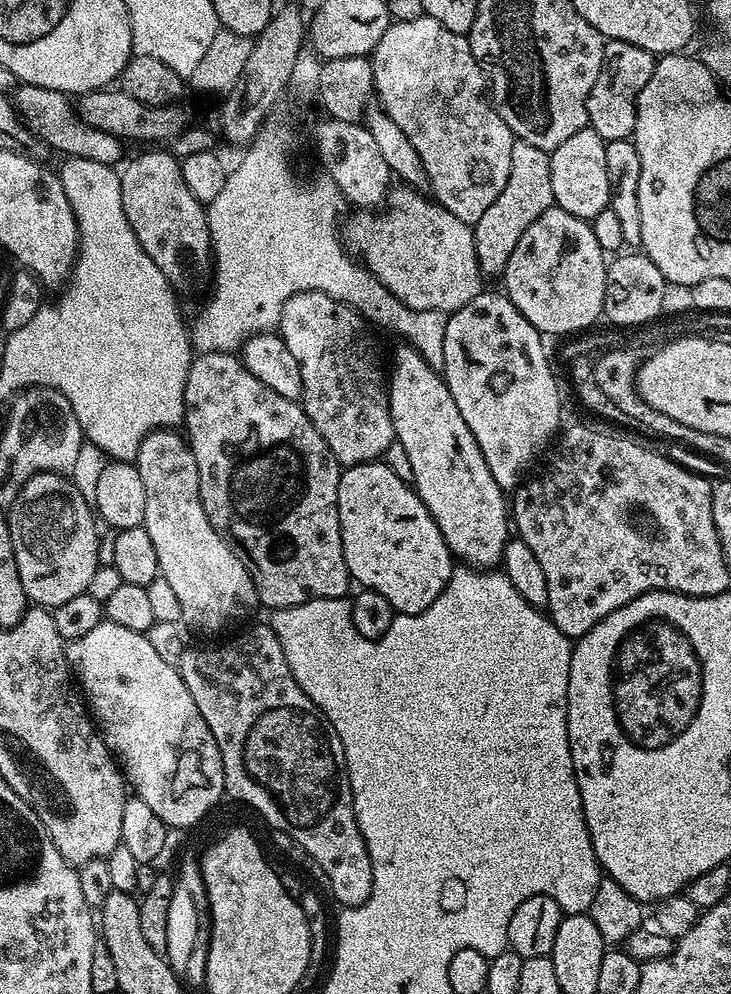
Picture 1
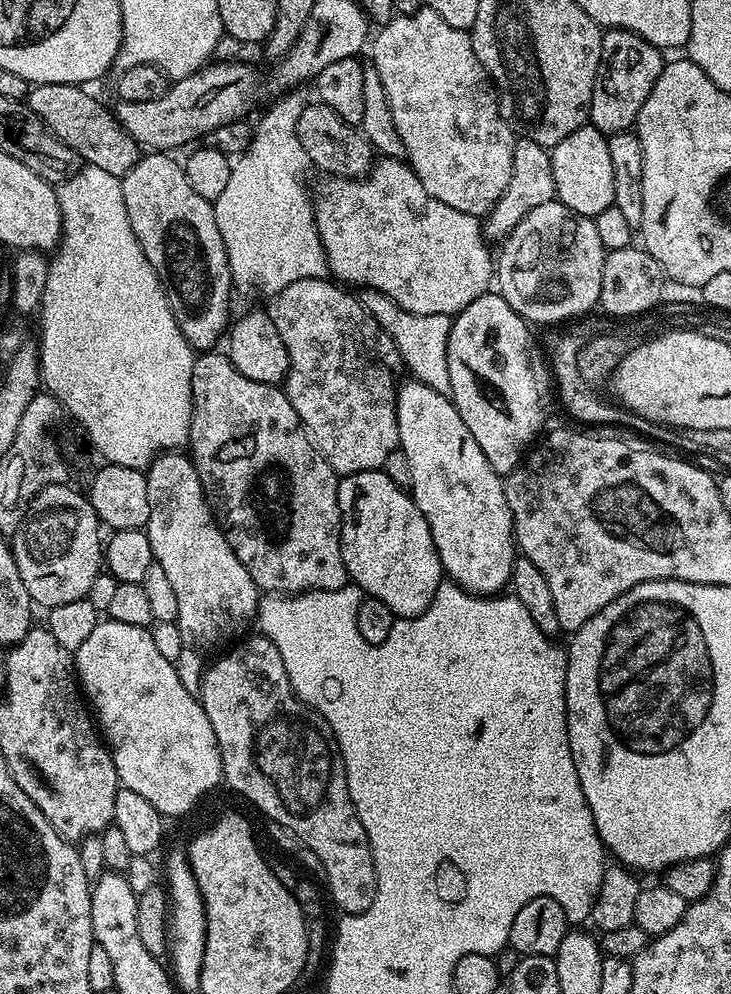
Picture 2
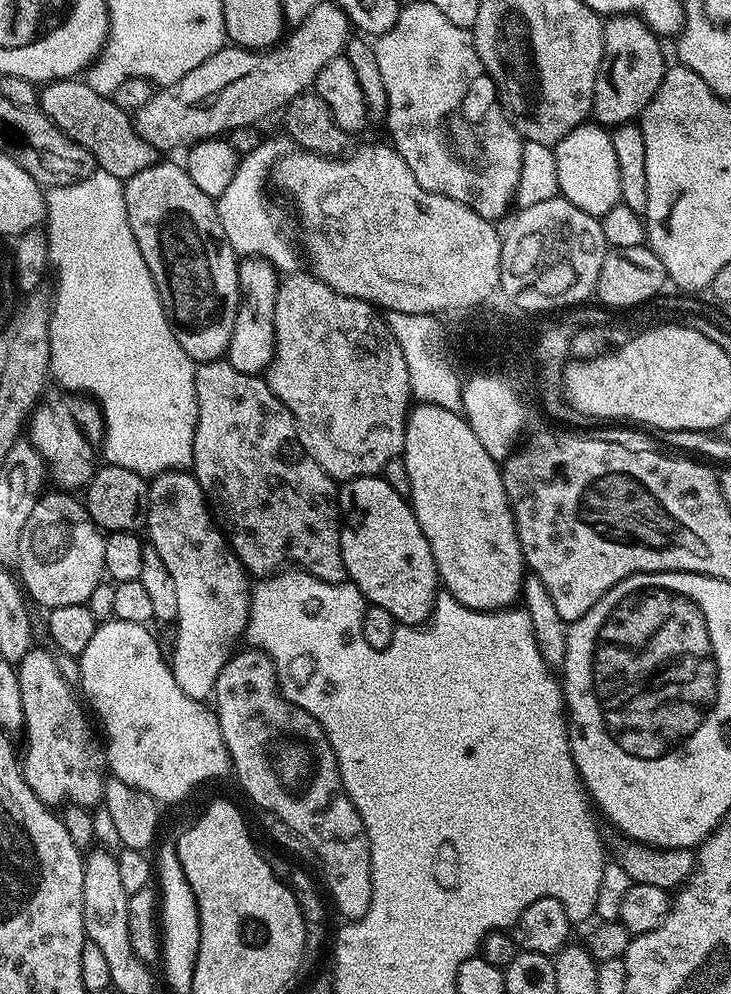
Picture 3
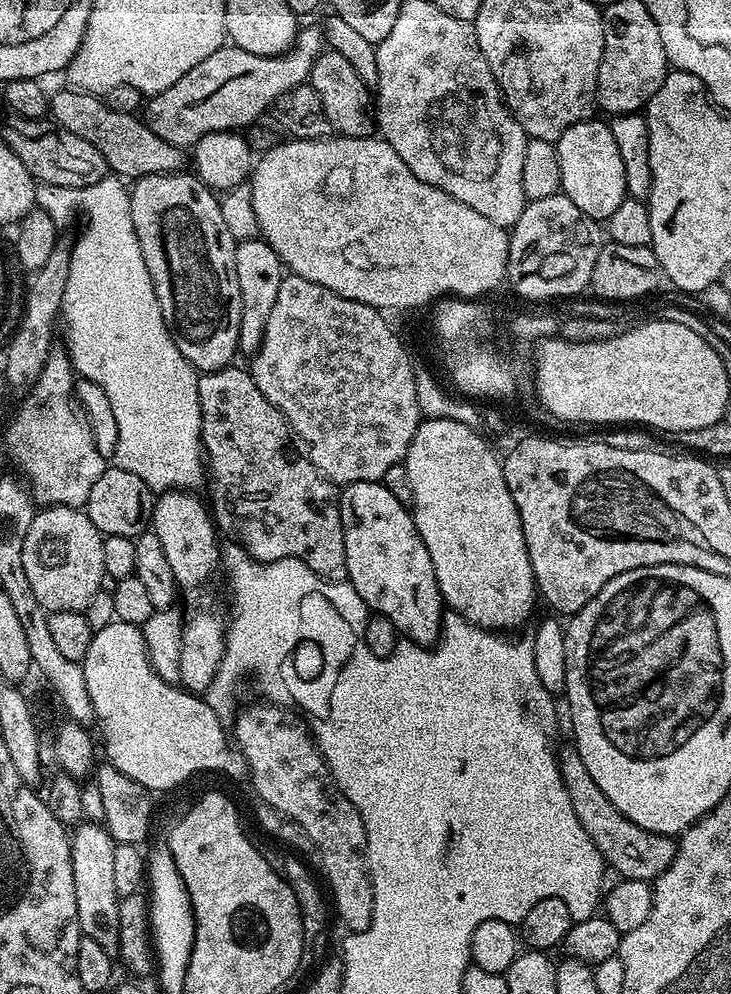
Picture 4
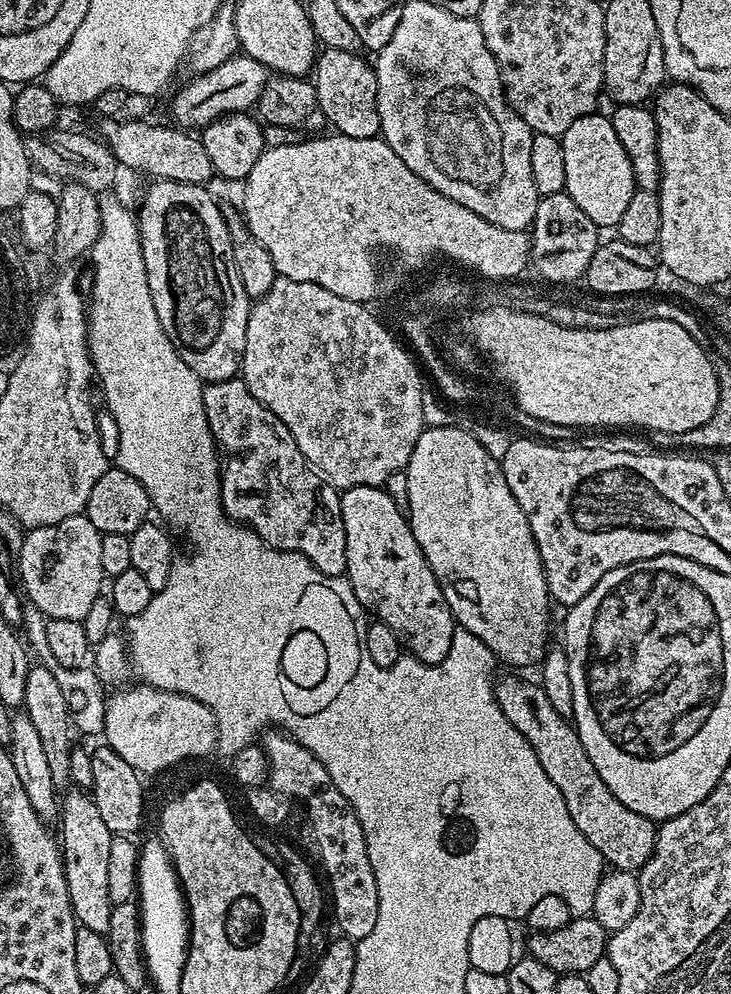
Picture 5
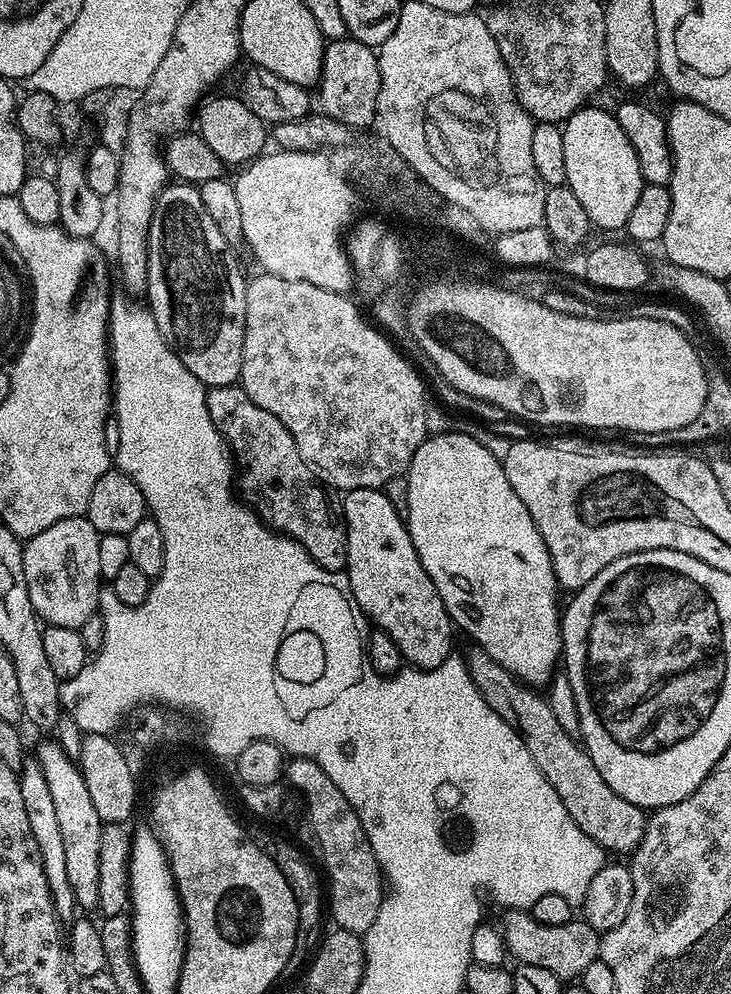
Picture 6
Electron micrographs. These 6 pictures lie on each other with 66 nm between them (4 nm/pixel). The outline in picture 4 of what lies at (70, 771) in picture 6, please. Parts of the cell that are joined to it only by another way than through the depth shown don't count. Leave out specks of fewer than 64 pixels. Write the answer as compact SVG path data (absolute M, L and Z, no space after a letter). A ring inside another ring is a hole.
M81 822L71 833L70 862L74 866L74 900L78 902L78 926L83 935L94 938L102 950L115 953L118 942L120 895L114 890L114 850L117 843L103 824Z

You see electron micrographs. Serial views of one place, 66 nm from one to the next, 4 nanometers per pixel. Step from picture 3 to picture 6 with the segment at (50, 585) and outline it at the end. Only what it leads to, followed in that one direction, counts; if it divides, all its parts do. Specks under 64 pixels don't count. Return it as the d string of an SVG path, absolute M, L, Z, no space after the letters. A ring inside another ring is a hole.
M75 516L54 522L54 526L42 530L42 534L23 545L30 602L45 625L81 628L88 618L97 615L102 591L96 553L96 543L100 538L101 533L87 518Z

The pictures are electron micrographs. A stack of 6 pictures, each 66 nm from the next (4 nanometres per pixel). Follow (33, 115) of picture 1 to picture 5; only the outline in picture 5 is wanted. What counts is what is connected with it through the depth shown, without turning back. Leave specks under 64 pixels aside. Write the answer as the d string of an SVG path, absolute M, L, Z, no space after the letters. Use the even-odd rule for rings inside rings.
M108 118L103 121L103 139L121 169L133 168L136 172L145 172L148 178L187 184L207 185L208 180L213 179L215 172L199 135L183 128L169 126L167 123L143 124L140 120L128 119L124 118L117 122Z

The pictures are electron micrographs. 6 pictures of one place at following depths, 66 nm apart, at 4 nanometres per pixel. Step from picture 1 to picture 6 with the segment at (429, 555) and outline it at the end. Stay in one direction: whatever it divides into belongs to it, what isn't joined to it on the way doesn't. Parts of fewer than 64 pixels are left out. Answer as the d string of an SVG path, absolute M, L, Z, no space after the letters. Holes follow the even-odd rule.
M359 488L353 492L344 492L342 507L344 525L348 531L346 575L350 582L350 590L356 599L356 605L363 610L365 617L379 631L390 634L390 638L394 638L394 646L398 646L401 657L411 667L442 666L442 662L446 662L446 658L454 652L452 648L454 625L442 602L442 594L438 594L430 574L426 574L418 558L418 550L414 550L414 542L408 533L405 517L400 516L398 510L394 510L394 506L390 506L390 498L386 498L386 494L378 488Z

